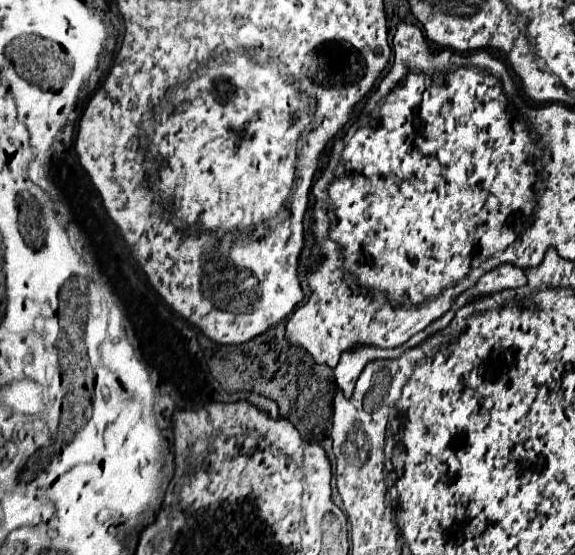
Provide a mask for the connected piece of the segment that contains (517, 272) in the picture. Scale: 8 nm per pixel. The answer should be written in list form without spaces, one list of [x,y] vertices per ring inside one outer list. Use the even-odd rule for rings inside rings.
[[[501,264],[493,270],[489,270],[487,274],[483,274],[477,284],[469,290],[465,290],[461,296],[455,298],[453,308],[461,308],[469,298],[479,298],[497,290],[505,290],[505,288],[519,288],[525,284],[525,274],[521,268],[513,266],[513,264]]]

